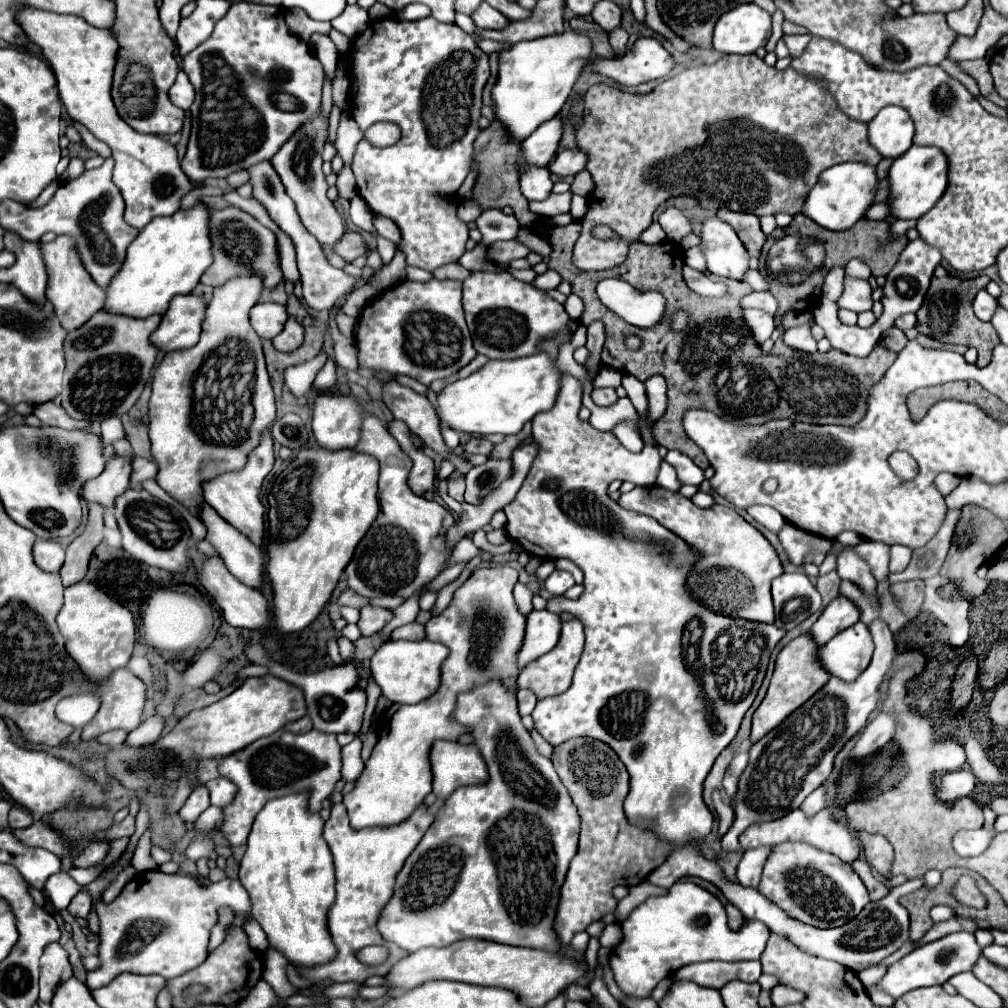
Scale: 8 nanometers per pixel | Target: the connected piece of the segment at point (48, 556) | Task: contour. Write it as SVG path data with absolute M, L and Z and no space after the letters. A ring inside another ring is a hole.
M38 540L34 544L34 560L44 572L58 572L64 564L64 548L54 540Z

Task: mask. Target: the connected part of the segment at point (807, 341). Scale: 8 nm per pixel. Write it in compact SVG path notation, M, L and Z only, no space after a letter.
M802 324L802 326L796 326L792 330L788 330L784 334L784 342L794 348L794 350L800 350L800 352L816 352L816 340L812 338L810 334L810 326L812 324Z

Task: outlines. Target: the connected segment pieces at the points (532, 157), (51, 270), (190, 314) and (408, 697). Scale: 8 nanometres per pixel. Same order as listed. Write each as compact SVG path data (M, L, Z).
M560 114L554 116L554 120L546 120L546 124L540 124L540 128L534 130L532 136L528 136L522 142L524 166L528 164L546 166L558 150L562 132L564 132L564 120Z
M58 236L54 242L42 244L42 254L48 266L48 278L50 278L46 298L56 306L56 314L62 326L68 330L74 330L82 326L86 320L90 320L90 316L94 316L94 312L102 308L106 300L106 290L94 284L92 276L86 274L86 268L78 256L72 236Z
M196 294L174 296L166 310L158 330L150 340L164 352L192 348L200 340L202 320L206 314L206 302Z
M388 640L372 656L370 672L376 684L390 702L416 704L430 698L440 688L440 668L448 656L448 648L430 640L406 642L406 640Z

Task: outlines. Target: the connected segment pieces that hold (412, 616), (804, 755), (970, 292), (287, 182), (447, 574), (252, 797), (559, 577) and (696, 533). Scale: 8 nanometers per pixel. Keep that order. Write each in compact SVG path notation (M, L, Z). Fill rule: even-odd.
M416 596L408 598L402 606L398 606L398 608L394 608L394 610L392 610L394 618L392 618L392 622L390 622L390 624L386 624L386 626L384 626L382 634L384 634L384 636L390 636L390 632L392 632L394 628L414 622L414 620L416 620L416 616L418 616L418 612L420 612L420 608L418 608L418 598L416 598Z
M872 622L870 632L876 650L873 652L870 666L856 680L846 682L832 676L822 690L818 690L778 728L770 730L750 748L750 762L740 776L738 794L732 800L736 820L722 838L722 848L726 852L740 850L739 836L748 828L748 824L776 820L786 816L790 810L800 808L804 798L812 790L822 786L822 782L830 776L834 768L834 758L844 748L844 744L866 726L868 716L878 706L880 684L890 672L896 656L894 635L884 622Z
M938 266L938 270L934 272L932 276L932 290L928 290L930 294L926 294L926 300L924 300L924 306L918 310L918 332L926 334L926 336L932 336L940 342L948 342L948 344L964 344L968 348L976 348L978 350L978 366L986 366L990 362L990 356L992 356L992 350L996 348L996 344L1000 342L998 340L998 334L994 330L992 324L988 322L982 322L974 316L972 312L972 300L976 296L976 292L980 292L982 288L986 288L986 284L990 282L988 276L978 276L978 278L972 278L972 280L960 280L960 278L954 278L950 276L942 266ZM960 298L964 298L964 304L960 302ZM968 300L968 304L966 304ZM956 328L956 340L942 340L946 338L946 334Z
M318 112L318 116L308 120L308 124L300 126L294 132L294 136L290 136L290 140L286 140L286 144L282 144L282 148L272 158L272 166L278 172L278 176L282 178L282 184L286 188L288 196L294 200L296 210L298 210L300 220L306 226L306 230L310 234L314 234L320 244L334 246L344 234L344 224L342 224L342 218L336 212L334 204L326 198L328 184L322 174L322 150L324 150L326 140L328 140L328 118L324 118L324 114Z
M460 562L460 564L454 564L454 566L450 566L450 568L446 568L432 584L430 584L430 588L434 590L434 592L438 592L442 586L446 586L446 584L450 584L452 580L456 580L460 574L462 574L462 570L466 568L466 564L468 562Z
M316 728L306 734L292 734L288 730L278 730L266 738L258 738L246 748L218 758L218 772L222 778L234 782L238 792L232 804L224 806L222 822L216 826L218 832L232 844L242 846L248 840L252 830L252 822L262 806L280 796L308 792L308 808L310 812L320 812L322 802L332 794L336 782L342 778L342 746L336 740L336 734L318 732Z
M554 570L548 578L546 578L546 590L552 596L562 596L568 588L574 586L574 578L570 572L562 572L562 570Z
M658 486L634 488L622 494L618 504L622 508L652 516L700 552L702 560L698 560L688 576L688 588L698 600L718 614L740 616L766 624L774 622L770 582L784 572L780 568L780 558L772 544L734 508L720 504L714 504L712 508L698 508L690 498Z

